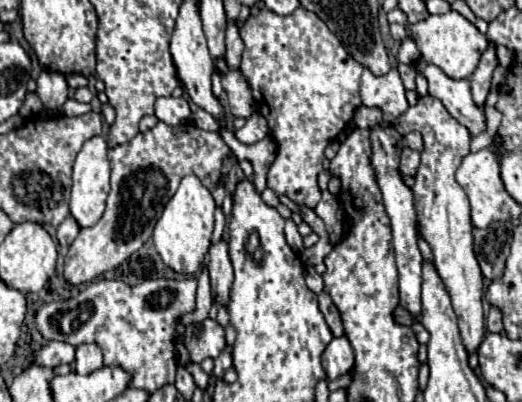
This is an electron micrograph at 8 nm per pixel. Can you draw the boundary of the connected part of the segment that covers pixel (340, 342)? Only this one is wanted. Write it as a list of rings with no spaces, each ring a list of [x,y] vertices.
[[[346,337],[332,339],[330,345],[322,353],[322,367],[326,371],[326,379],[334,381],[340,375],[346,375],[354,365],[354,351]]]

